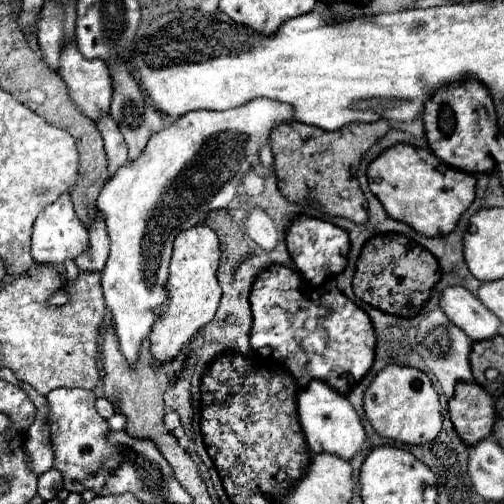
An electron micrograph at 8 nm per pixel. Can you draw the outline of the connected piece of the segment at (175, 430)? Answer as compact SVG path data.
M167 412L167 414L165 414L165 426L167 426L167 430L169 430L175 438L181 438L181 436L183 436L183 428L181 428L181 422L179 422L177 412Z

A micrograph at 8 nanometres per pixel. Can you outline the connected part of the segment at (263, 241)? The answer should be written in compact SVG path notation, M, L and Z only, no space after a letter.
M259 208L251 210L245 226L247 226L247 234L253 238L253 242L259 248L271 252L277 246L277 242L279 242L277 228L275 228L273 220L263 210L259 210Z

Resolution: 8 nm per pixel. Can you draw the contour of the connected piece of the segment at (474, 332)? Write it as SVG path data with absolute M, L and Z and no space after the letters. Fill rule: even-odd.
M463 286L447 288L441 296L441 308L447 318L457 324L473 342L489 340L499 334L501 320Z

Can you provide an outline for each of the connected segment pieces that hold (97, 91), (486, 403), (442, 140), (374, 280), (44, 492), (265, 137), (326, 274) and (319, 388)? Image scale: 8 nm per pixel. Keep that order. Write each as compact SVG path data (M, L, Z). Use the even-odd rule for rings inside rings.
M67 44L61 50L59 76L69 88L73 102L91 118L99 120L109 114L111 102L111 76L101 60L87 60L77 46Z
M459 382L455 386L455 396L449 400L449 416L465 444L473 446L473 442L491 436L495 422L493 404L495 398L475 382Z
M465 82L461 86L451 86L435 92L433 98L429 98L425 104L423 122L429 148L441 162L469 174L493 172L495 162L489 154L487 138L495 138L499 134L499 128L495 106L485 86L481 86L479 82Z
M385 234L377 238L371 238L363 246L363 252L359 256L357 272L353 276L355 296L385 314L401 318L413 318L421 314L425 302L431 296L433 286L441 280L441 270L435 256L413 244L411 240L403 240L403 236L399 234Z
M47 470L45 474L39 476L39 490L37 494L43 498L43 500L53 500L57 498L59 490L63 488L63 480L61 480L61 472L57 470Z
M255 98L239 108L215 112L215 110L197 110L189 112L169 128L153 134L143 150L143 154L121 166L117 174L105 182L99 198L97 208L105 212L107 232L111 238L111 252L107 264L103 268L103 290L105 290L105 304L107 310L113 314L115 334L119 338L121 352L129 366L135 366L141 344L149 338L153 322L157 322L159 314L155 308L161 308L169 302L167 296L167 278L169 278L169 260L171 260L171 244L179 230L191 228L197 222L205 220L205 212L227 208L229 202L237 194L237 186L243 176L255 166L259 160L259 150L263 144L269 142L273 128L279 124L291 124L293 120L293 106Z
M297 216L287 228L287 250L295 262L295 268L303 274L303 278L311 286L321 286L329 278L339 276L341 270L345 270L349 254L349 236L343 228L331 222L315 220L309 216Z
M313 380L307 388L299 392L297 412L299 412L299 422L311 452L315 454L329 452L329 454L337 454L339 458L351 460L361 450L365 442L365 430L355 408L349 404L347 396L331 390L325 382Z

